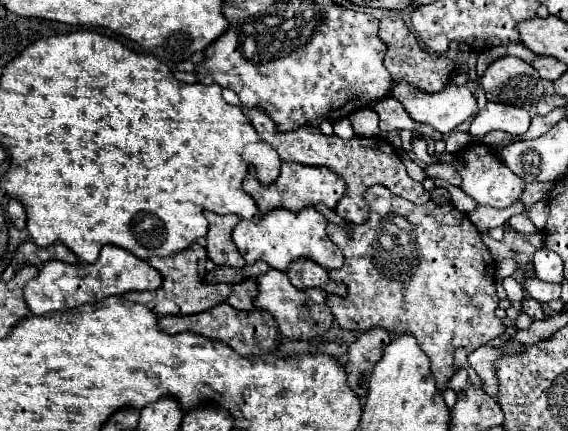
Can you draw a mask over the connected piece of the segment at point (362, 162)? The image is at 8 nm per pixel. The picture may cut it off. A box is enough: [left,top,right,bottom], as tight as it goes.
[254,123,430,223]

